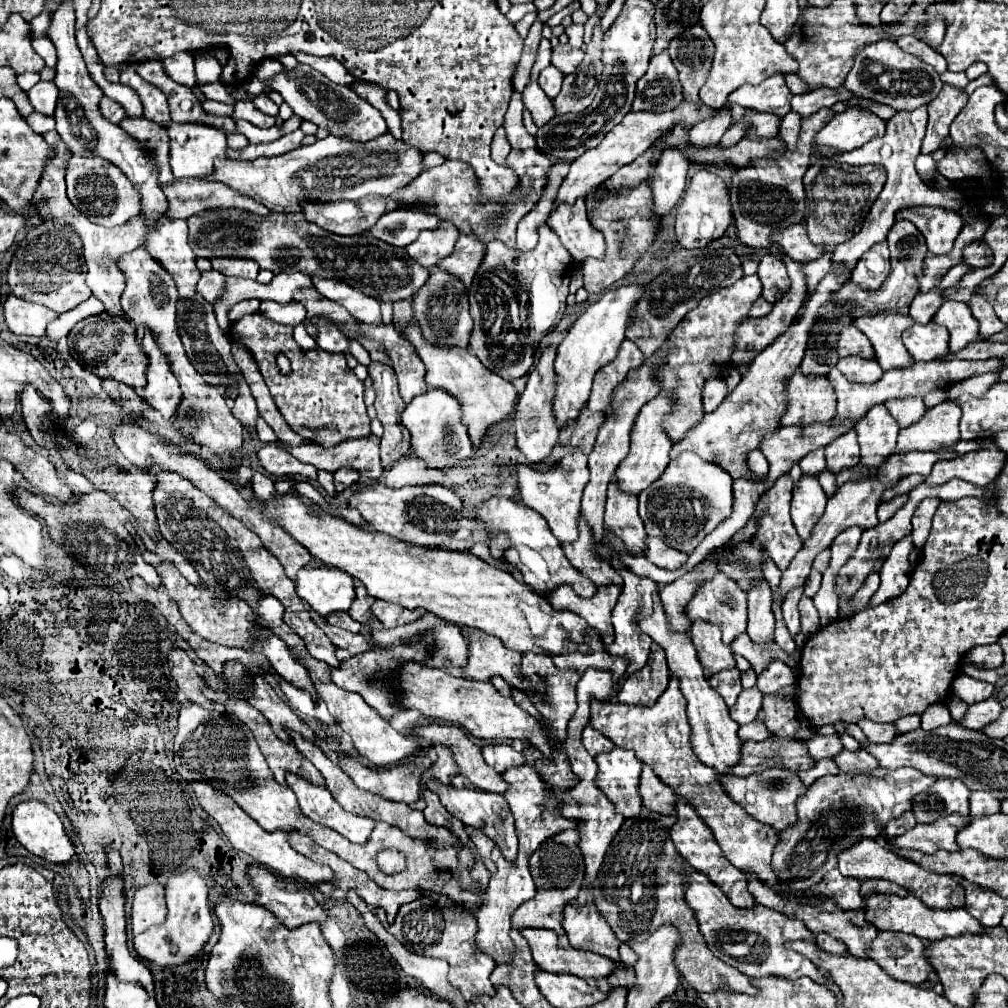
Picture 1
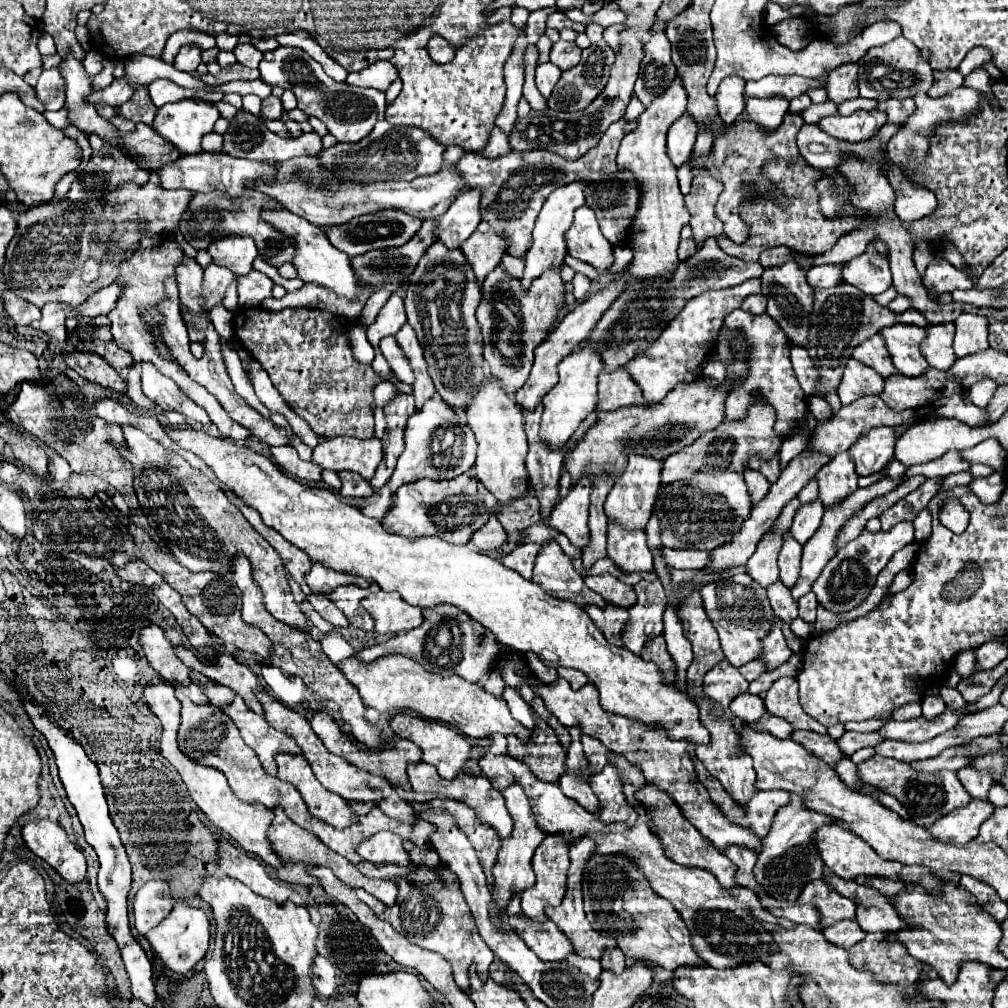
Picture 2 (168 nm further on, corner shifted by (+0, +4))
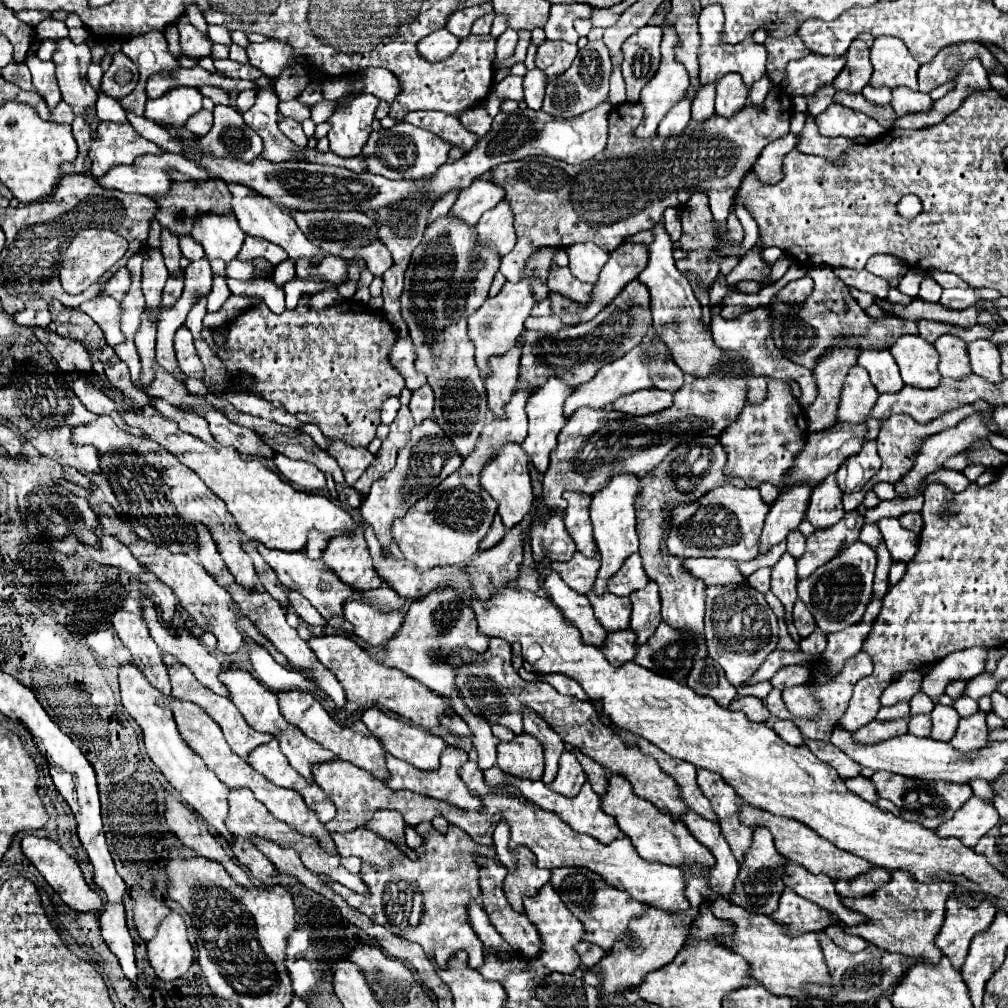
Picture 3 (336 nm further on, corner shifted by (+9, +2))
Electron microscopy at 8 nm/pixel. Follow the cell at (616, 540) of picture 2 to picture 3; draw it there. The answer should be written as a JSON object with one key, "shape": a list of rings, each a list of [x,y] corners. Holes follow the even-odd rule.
{"shape":[[[634,553],[632,557],[628,557],[628,561],[622,565],[620,573],[616,573],[616,577],[612,577],[612,583],[608,583],[608,591],[618,595],[618,597],[628,597],[630,593],[644,589],[648,583],[648,575],[642,569],[642,561],[640,555]]]}

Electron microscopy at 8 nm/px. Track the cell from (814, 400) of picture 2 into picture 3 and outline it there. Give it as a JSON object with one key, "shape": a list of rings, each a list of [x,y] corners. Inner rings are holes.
{"shape":[[[854,365],[844,381],[840,405],[838,405],[838,423],[864,423],[876,405],[878,391],[870,381],[870,375],[864,367]]]}

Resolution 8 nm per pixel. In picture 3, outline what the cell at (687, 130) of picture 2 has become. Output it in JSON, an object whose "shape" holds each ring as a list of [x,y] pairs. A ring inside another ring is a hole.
{"shape":[[[682,97],[666,115],[664,119],[660,121],[658,125],[658,135],[662,137],[670,137],[670,135],[676,135],[676,133],[682,133],[684,127],[688,125],[690,121],[690,97]]]}

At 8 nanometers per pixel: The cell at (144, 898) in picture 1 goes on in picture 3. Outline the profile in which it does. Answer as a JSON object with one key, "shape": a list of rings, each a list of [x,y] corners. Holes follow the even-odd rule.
{"shape":[[[142,897],[136,905],[134,905],[134,923],[136,923],[136,929],[138,929],[138,935],[142,937],[142,941],[150,941],[156,931],[158,931],[158,925],[160,921],[170,913],[170,909],[162,903],[162,901],[156,901],[154,897]]]}

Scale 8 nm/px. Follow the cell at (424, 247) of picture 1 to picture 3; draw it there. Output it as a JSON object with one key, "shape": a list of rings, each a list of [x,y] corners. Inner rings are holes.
{"shape":[[[476,179],[468,189],[460,191],[458,201],[454,203],[450,215],[460,217],[468,225],[476,225],[476,221],[482,217],[484,211],[496,207],[500,199],[504,199],[504,189],[496,185],[492,179]]]}

